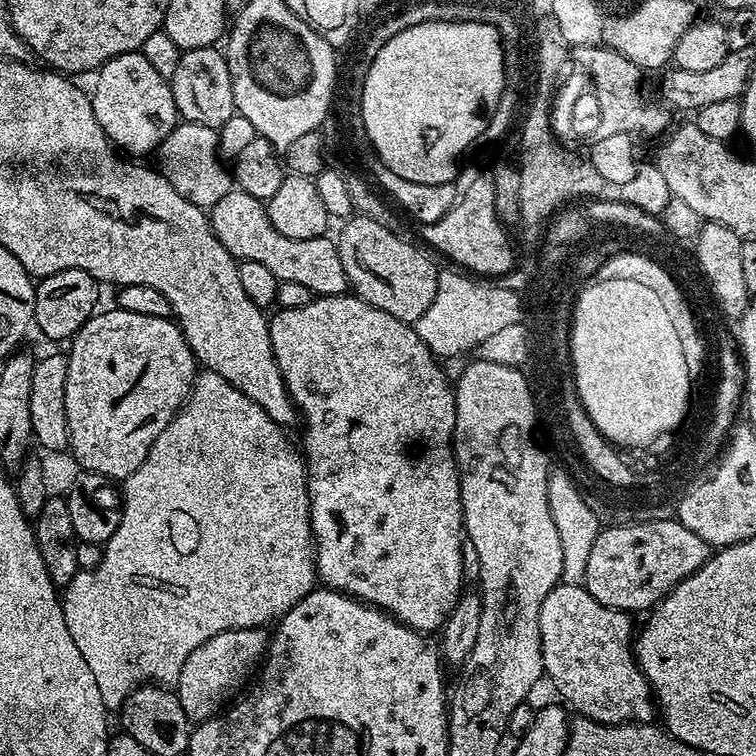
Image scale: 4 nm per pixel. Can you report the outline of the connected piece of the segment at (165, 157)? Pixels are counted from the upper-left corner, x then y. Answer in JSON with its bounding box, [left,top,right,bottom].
[158,123,234,210]

